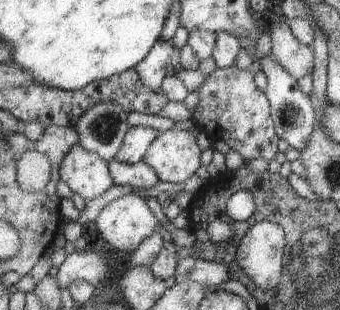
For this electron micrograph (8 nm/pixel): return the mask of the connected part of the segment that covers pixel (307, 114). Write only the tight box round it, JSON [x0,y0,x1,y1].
[240,39,316,151]

